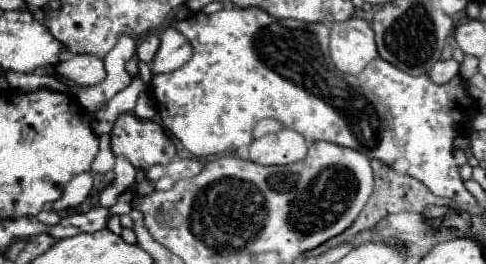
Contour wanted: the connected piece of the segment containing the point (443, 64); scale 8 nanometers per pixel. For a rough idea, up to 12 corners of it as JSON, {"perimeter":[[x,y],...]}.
{"perimeter":[[454,58],[438,60],[430,70],[436,84],[446,84],[458,74]]}

